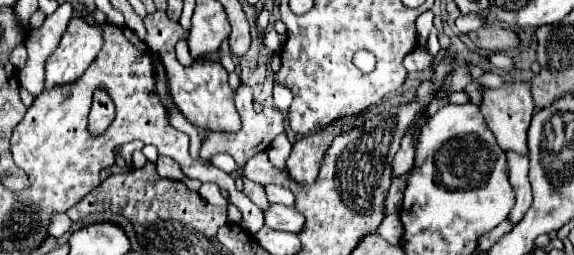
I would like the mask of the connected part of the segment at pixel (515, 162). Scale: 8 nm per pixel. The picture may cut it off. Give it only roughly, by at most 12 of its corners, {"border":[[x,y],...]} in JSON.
{"border":[[506,152],[516,192],[508,220],[520,222],[532,204],[529,158]]}

